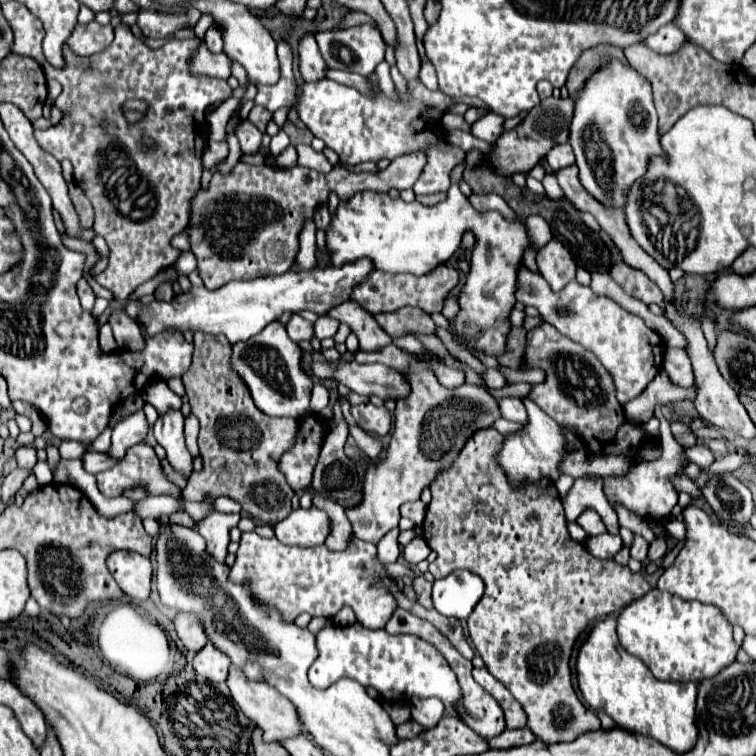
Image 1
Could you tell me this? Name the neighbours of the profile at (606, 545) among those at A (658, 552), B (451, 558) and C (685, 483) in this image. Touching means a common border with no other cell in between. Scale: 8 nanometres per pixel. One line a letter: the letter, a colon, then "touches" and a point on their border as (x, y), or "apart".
A: apart
B: touches (593, 555)
C: apart

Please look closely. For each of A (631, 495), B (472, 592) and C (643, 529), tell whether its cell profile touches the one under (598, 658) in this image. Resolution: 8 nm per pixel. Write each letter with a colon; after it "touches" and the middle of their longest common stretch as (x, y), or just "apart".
A: apart
B: apart
C: apart

